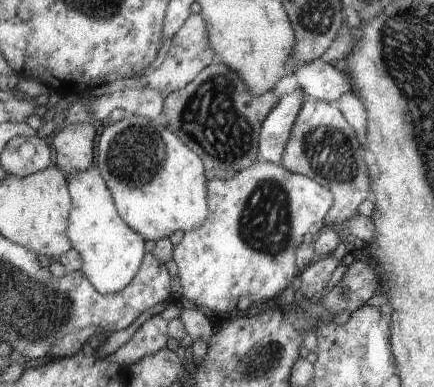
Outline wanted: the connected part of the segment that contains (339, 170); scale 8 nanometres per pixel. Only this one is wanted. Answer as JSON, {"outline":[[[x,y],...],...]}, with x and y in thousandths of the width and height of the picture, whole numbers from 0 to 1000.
{"outline":[[[703,251],[661,359],[652,432],[671,437],[680,452],[717,457],[772,499],[772,540],[753,556],[753,587],[763,592],[781,592],[781,576],[818,561],[827,530],[855,509],[850,442],[827,354],[790,292],[767,276],[767,266]]]}

